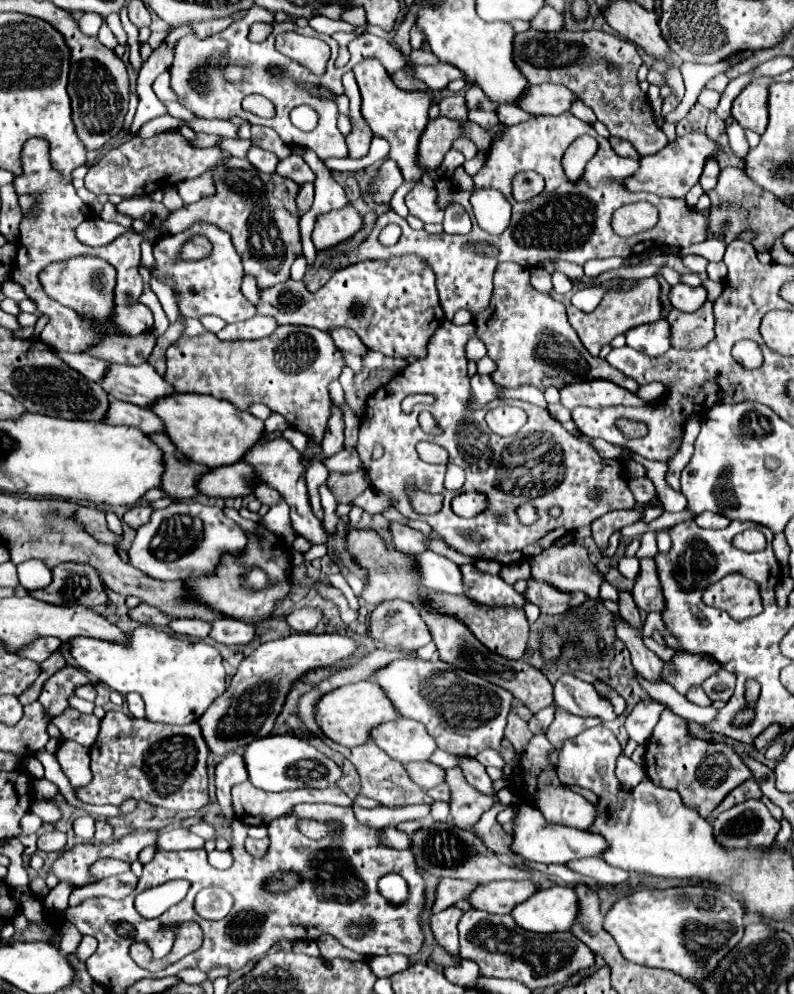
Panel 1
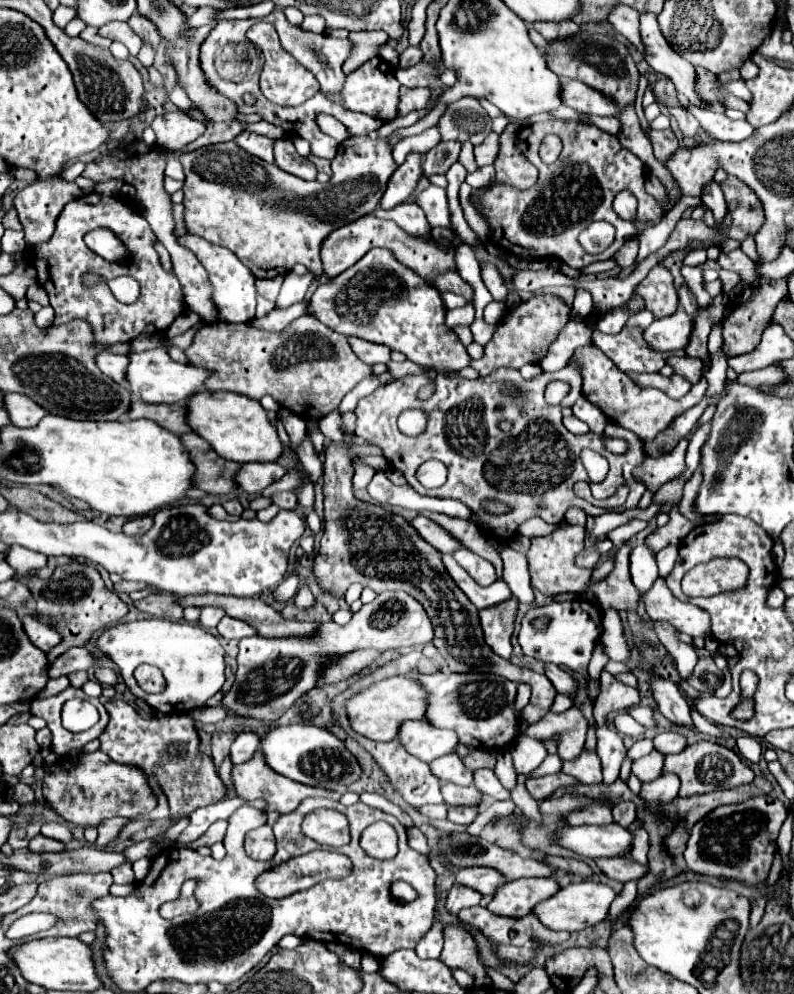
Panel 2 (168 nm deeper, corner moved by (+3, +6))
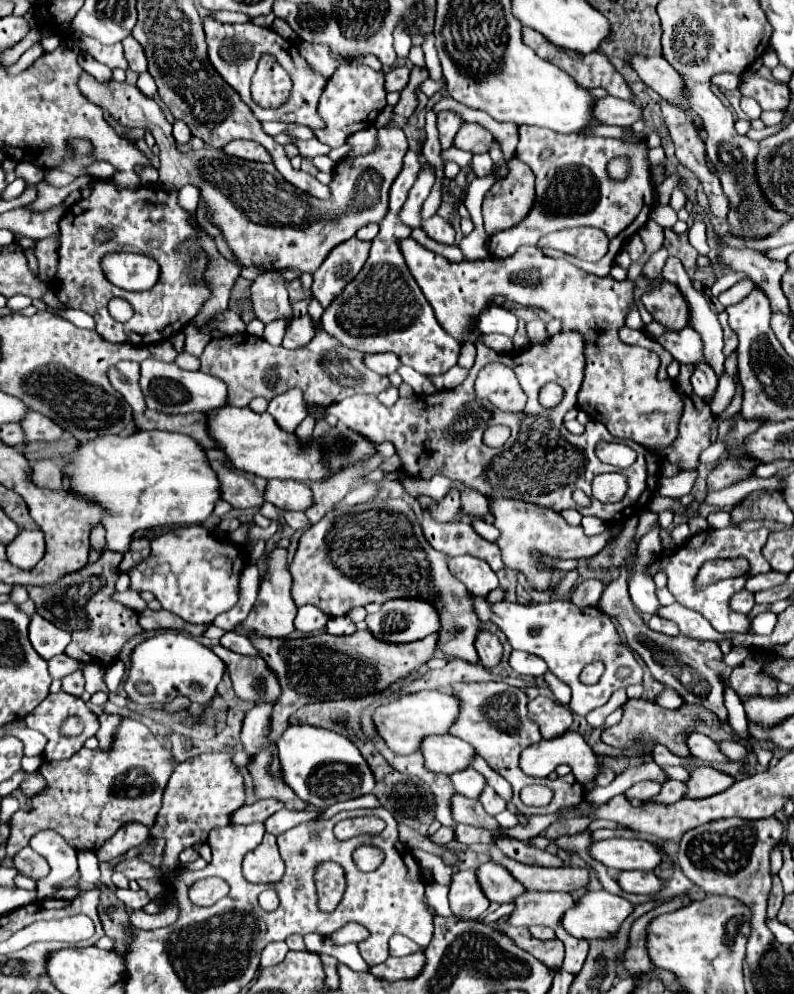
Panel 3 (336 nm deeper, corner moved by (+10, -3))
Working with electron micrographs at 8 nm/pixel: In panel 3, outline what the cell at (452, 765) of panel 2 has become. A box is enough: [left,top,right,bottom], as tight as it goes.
[450,768,486,798]

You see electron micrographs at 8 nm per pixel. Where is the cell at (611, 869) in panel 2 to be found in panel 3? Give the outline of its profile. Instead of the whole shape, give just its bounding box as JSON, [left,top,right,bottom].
[616,872,664,894]

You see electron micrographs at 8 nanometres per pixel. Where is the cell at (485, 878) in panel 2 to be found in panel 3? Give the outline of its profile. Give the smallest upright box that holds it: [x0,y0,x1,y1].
[478,862,526,902]

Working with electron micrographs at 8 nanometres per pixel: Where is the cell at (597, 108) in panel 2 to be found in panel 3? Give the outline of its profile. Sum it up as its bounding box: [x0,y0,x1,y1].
[594,96,642,128]

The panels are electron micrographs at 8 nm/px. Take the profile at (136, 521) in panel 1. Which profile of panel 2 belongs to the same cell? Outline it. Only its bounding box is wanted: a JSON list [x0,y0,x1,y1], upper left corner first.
[123,515,153,535]

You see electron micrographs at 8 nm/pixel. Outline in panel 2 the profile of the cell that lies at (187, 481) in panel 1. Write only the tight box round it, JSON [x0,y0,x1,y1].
[181,433,239,493]

